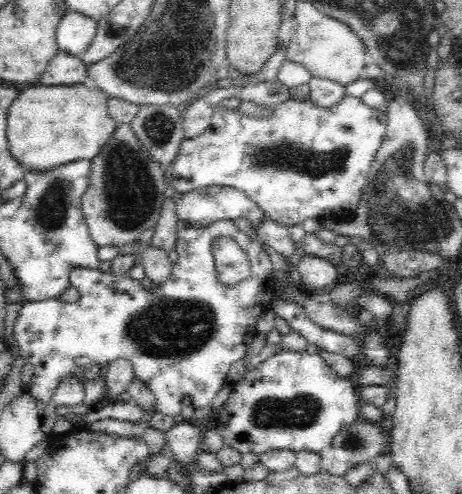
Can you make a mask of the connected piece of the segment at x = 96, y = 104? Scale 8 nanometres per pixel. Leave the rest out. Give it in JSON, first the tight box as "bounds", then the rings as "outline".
{"bounds":[8,84,118,170],"outline":[[[76,84],[76,86],[34,86],[24,90],[10,114],[8,114],[8,142],[10,142],[10,152],[12,156],[24,164],[26,170],[50,170],[60,164],[70,164],[76,160],[94,160],[96,156],[102,154],[102,150],[114,140],[112,136],[118,134],[118,124],[114,122],[110,114],[110,100],[100,88],[88,88],[86,84]]]}

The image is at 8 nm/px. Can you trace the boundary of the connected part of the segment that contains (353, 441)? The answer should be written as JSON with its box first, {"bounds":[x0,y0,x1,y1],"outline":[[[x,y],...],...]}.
{"bounds":[320,420,390,476],"outline":[[[358,420],[358,424],[344,428],[332,440],[332,446],[320,452],[322,470],[332,476],[346,476],[356,464],[374,462],[376,456],[390,452],[388,444],[382,428]]]}

